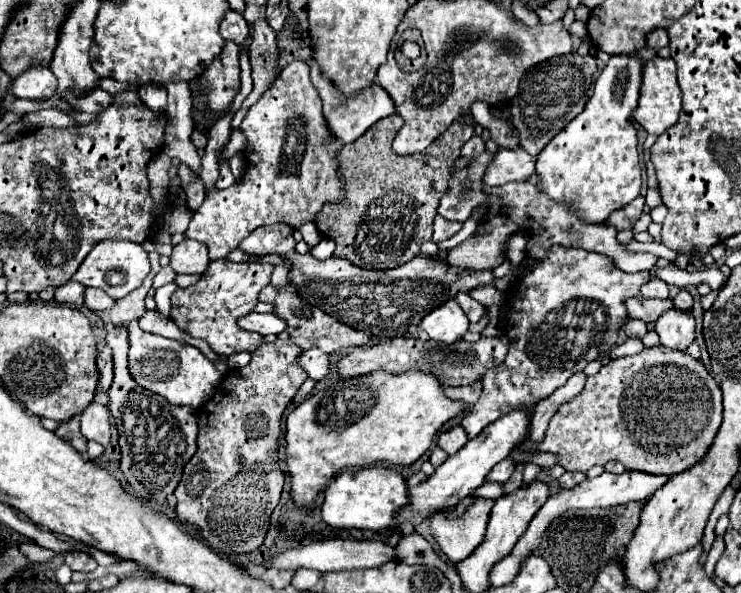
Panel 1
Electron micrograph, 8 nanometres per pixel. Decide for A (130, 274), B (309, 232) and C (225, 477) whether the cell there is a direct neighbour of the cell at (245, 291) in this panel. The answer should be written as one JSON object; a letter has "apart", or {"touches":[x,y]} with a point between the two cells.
{"A":"apart","B":"apart","C":{"touches":[257,348]}}

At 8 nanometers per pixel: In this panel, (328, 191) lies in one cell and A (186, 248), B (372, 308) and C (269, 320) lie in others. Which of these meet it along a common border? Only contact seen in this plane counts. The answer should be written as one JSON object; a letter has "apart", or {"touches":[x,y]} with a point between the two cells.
{"A":{"touches":[203,243]},"B":{"touches":[264,225]},"C":"apart"}

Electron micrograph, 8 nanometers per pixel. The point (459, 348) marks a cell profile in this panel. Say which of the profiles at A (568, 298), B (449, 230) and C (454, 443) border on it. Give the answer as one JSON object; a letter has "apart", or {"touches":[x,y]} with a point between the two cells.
{"A":{"touches":[503,360]},"B":"apart","C":"apart"}

